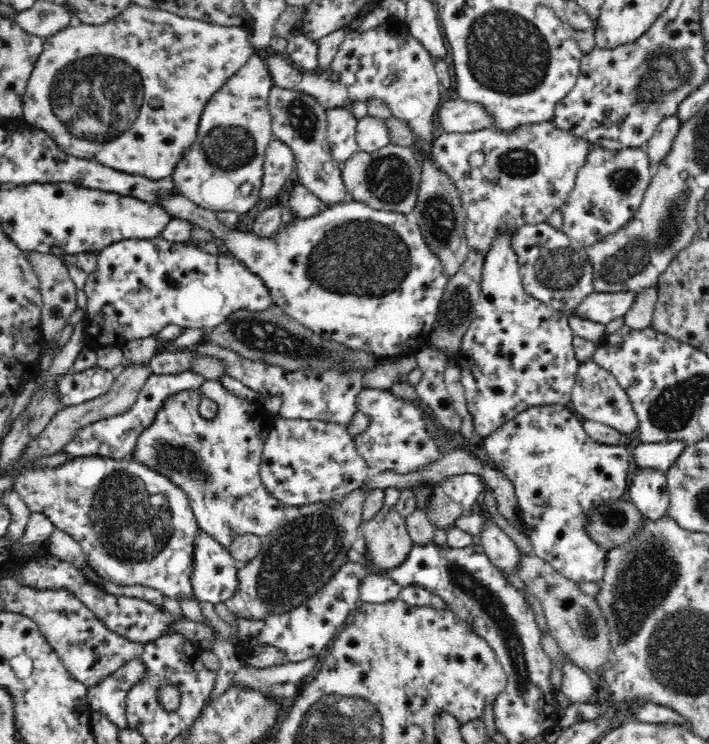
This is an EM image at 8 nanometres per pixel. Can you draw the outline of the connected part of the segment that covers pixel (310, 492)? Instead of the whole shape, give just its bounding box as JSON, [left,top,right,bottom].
[260,416,367,507]

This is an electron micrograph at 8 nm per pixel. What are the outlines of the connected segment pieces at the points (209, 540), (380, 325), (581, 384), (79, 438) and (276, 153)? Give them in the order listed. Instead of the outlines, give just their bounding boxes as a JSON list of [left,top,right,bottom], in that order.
[[191,529,238,602],[161,194,449,358],[569,360,638,436],[63,371,205,461],[259,138,294,200]]

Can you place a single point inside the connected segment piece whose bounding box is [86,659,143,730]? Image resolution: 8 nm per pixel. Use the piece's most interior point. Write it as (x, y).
(108, 696)

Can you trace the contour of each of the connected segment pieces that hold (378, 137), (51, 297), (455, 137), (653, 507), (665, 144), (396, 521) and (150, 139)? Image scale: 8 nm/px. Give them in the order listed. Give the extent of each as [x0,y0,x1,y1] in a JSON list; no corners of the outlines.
[[355,116,390,152],[22,251,79,343],[430,121,588,253],[626,466,669,521],[644,115,680,170],[361,507,413,571],[21,3,252,180]]

